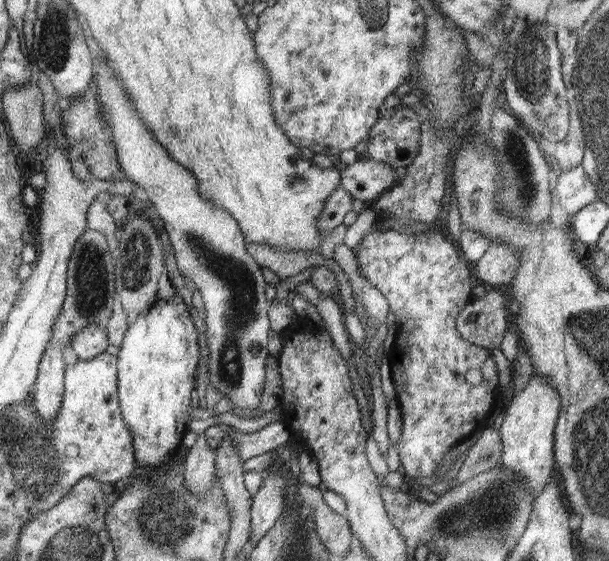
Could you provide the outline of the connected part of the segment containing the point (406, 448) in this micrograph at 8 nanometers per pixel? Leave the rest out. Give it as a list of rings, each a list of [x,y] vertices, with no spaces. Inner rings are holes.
[[[378,228],[371,231],[360,243],[360,248],[356,250],[357,264],[359,265],[359,275],[365,277],[376,289],[379,289],[388,299],[390,303],[390,309],[392,313],[396,315],[396,321],[400,323],[400,333],[398,333],[398,339],[394,343],[394,349],[398,349],[402,353],[402,357],[408,357],[404,361],[412,361],[412,363],[392,363],[392,379],[393,384],[396,385],[396,398],[399,406],[402,409],[402,417],[404,417],[404,429],[398,443],[399,457],[402,467],[404,467],[404,476],[408,483],[413,483],[415,479],[430,478],[434,475],[436,468],[440,467],[444,455],[448,453],[448,450],[456,445],[460,445],[468,436],[471,436],[474,432],[479,429],[487,427],[486,422],[493,410],[493,407],[498,404],[497,399],[500,394],[499,382],[498,382],[498,370],[496,369],[496,362],[492,357],[492,352],[488,348],[480,347],[479,345],[472,345],[467,341],[464,341],[460,337],[460,333],[457,332],[455,324],[456,315],[464,309],[465,305],[468,305],[474,299],[472,294],[472,283],[470,283],[470,276],[472,275],[472,264],[468,263],[462,255],[462,251],[459,249],[458,244],[451,239],[447,233],[436,233],[432,229],[432,233],[424,235],[408,235],[404,231],[394,231],[393,229],[381,229]],[[468,369],[480,369],[482,375],[484,375],[484,381],[482,385],[474,387],[470,383],[466,383],[464,375]]]

